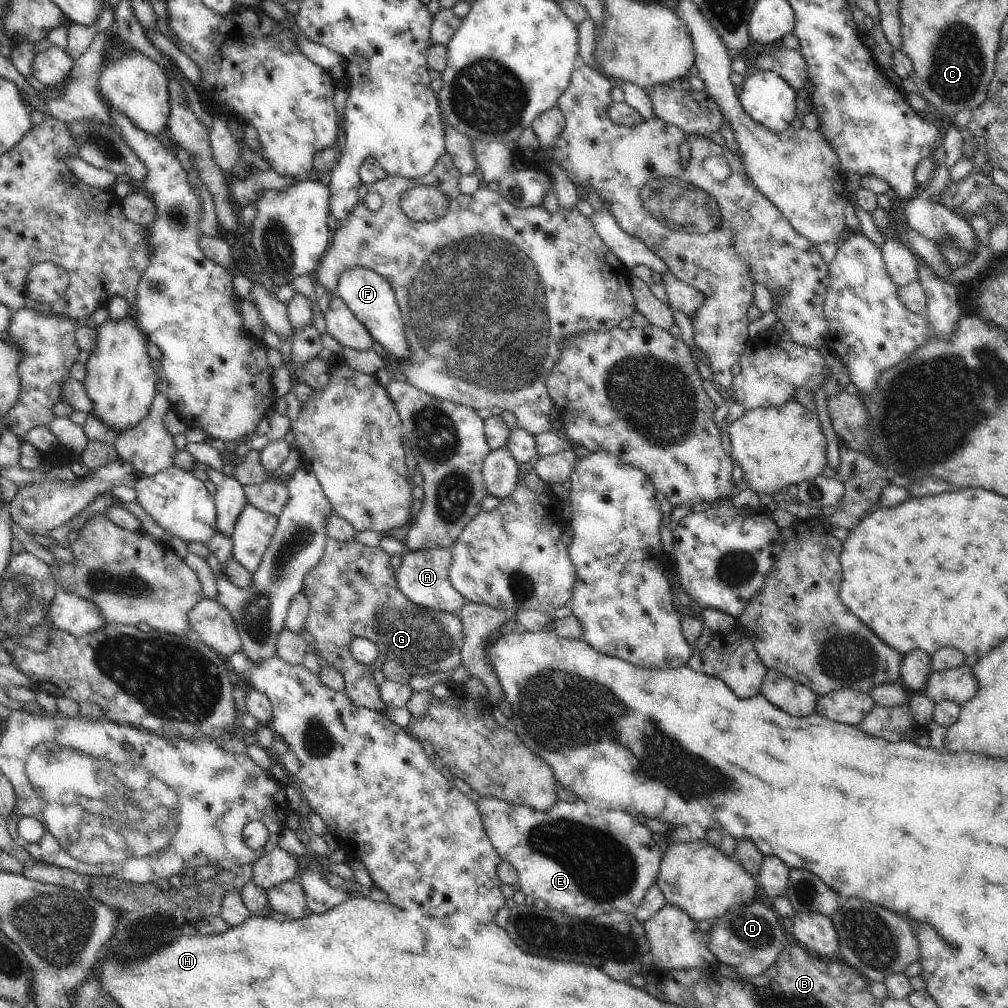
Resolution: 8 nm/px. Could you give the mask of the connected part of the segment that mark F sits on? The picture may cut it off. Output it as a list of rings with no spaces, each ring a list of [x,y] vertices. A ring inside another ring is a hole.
[[[368,267],[346,269],[337,280],[335,294],[344,300],[354,316],[366,326],[373,339],[382,344],[386,352],[393,354],[394,359],[405,359],[411,354],[393,288],[381,274],[375,273]]]

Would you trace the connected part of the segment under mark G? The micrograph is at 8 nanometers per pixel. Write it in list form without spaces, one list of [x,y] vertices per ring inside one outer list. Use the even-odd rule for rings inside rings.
[[[328,537],[325,551],[318,566],[315,566],[304,581],[303,591],[308,595],[310,610],[305,622],[305,630],[310,632],[317,642],[317,654],[326,659],[345,680],[344,692],[356,706],[373,711],[385,712],[386,704],[379,697],[374,672],[381,670],[386,661],[400,662],[414,675],[429,675],[436,671],[453,672],[461,664],[461,648],[464,644],[463,624],[458,614],[435,611],[433,615],[424,614],[426,609],[415,605],[401,590],[396,571],[390,566],[390,554],[380,547],[368,546],[360,541],[344,542]],[[354,638],[368,638],[378,646],[379,654],[374,664],[359,664],[350,655],[349,646]]]

